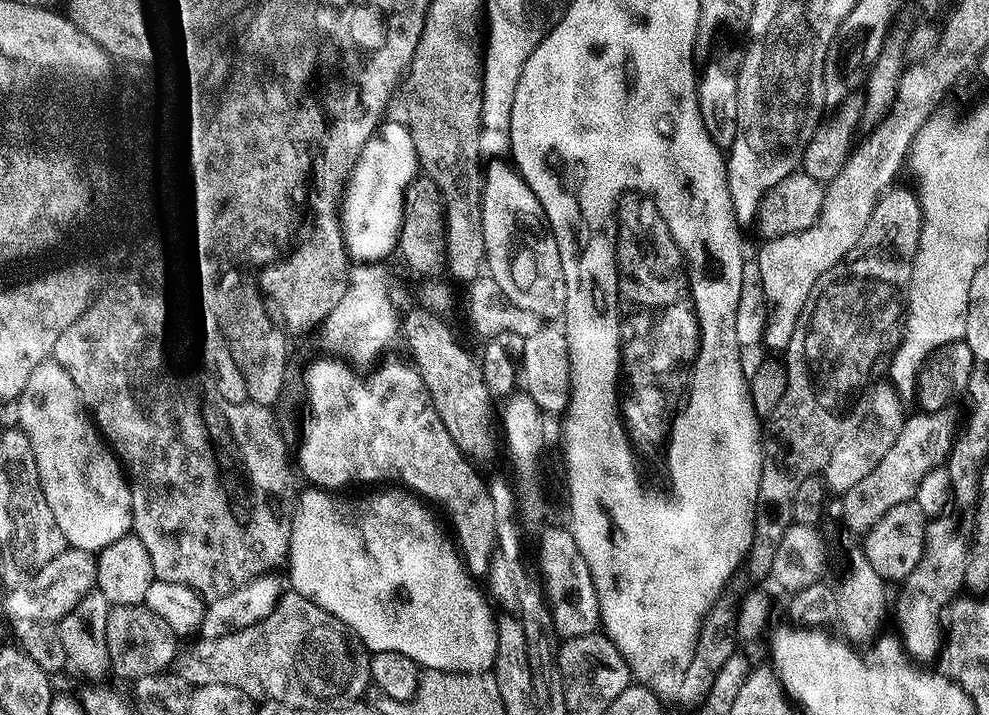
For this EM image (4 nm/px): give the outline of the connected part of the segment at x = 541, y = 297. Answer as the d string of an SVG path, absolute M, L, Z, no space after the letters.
M496 160L489 168L487 165L484 178L482 230L486 268L492 280L498 282L504 297L514 306L522 306L522 310L531 310L541 318L563 315L570 284L569 281L564 281L566 269L558 252L558 244L552 229L548 227L548 218L543 206L511 163L503 164L502 161Z

